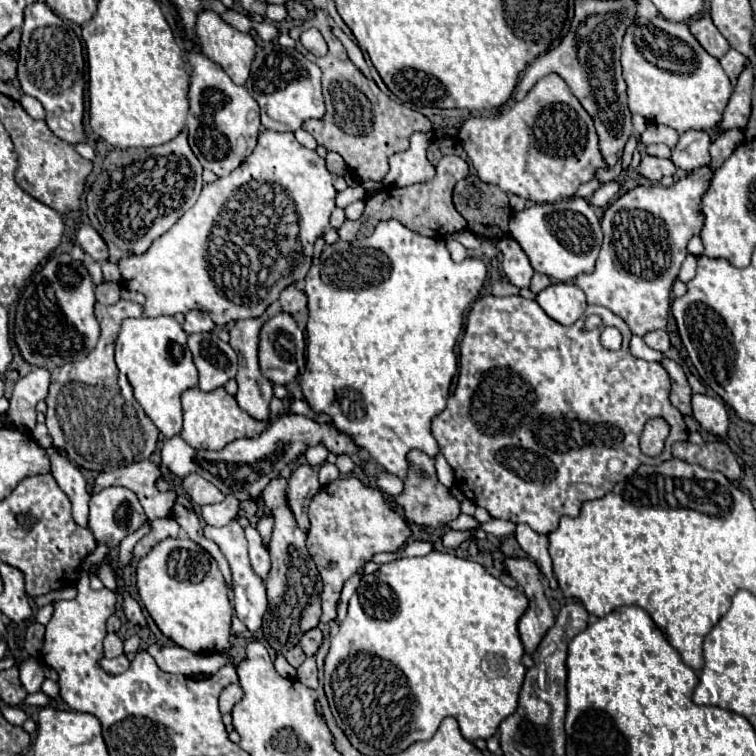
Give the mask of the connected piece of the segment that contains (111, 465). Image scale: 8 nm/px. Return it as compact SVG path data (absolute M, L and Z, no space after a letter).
M117 301L113 305L95 303L95 317L101 327L97 347L83 359L67 363L53 371L51 387L47 395L45 425L53 447L63 451L73 463L91 471L111 471L135 461L149 459L157 447L159 429L143 413L135 399L123 399L117 383L117 367L113 361L113 349L119 335L121 321L133 315L143 315L143 307L131 301Z

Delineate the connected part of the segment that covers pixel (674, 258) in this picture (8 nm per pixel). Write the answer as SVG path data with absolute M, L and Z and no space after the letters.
M725 129L711 143L711 163L707 167L701 167L699 171L685 175L673 187L659 187L659 185L633 187L631 191L615 199L605 209L603 219L601 219L601 229L603 229L605 239L601 245L601 253L597 257L595 269L591 273L581 273L579 277L575 277L575 285L585 291L589 303L611 309L629 325L633 335L645 335L647 331L661 329L667 325L667 315L671 307L671 287L687 255L687 241L693 235L699 235L701 225L703 225L703 217L697 213L699 199L707 189L713 169L719 167L741 143L743 143L743 129Z

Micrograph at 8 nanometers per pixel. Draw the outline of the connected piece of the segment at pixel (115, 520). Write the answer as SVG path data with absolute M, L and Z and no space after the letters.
M107 487L89 501L89 529L97 545L117 547L123 537L147 521L143 507L133 491L125 487Z

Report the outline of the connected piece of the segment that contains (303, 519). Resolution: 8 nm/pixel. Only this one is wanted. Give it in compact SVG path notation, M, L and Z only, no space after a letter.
M299 465L293 475L289 477L289 485L287 485L287 501L289 507L295 515L295 521L299 525L299 529L307 531L309 529L309 519L305 513L307 501L309 497L313 497L317 491L321 489L315 471L309 465Z

